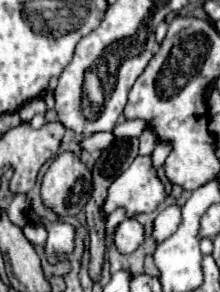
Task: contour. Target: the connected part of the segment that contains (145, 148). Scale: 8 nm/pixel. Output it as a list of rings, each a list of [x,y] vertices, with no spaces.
[[[146,128],[142,134],[140,134],[140,150],[138,150],[138,154],[140,156],[148,156],[152,150],[154,150],[154,146],[156,146],[156,136],[154,136],[154,132],[150,130],[150,128]]]

